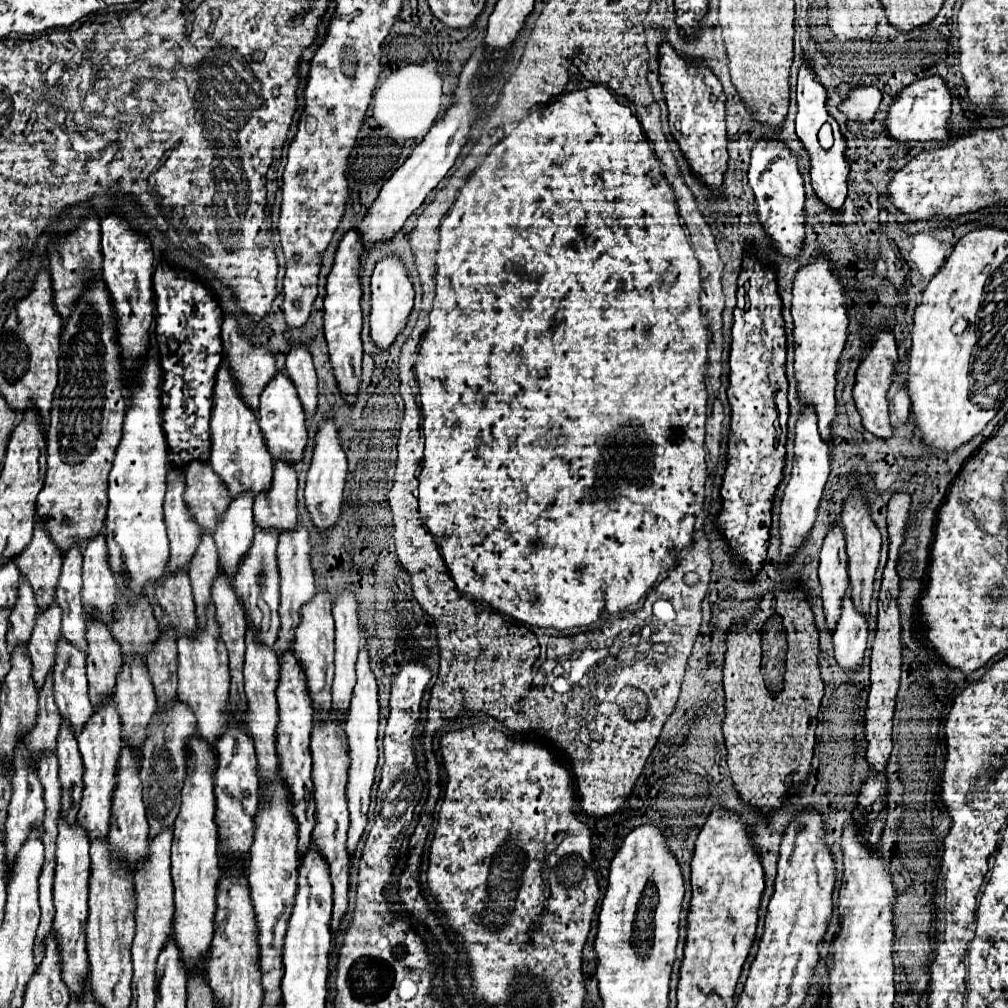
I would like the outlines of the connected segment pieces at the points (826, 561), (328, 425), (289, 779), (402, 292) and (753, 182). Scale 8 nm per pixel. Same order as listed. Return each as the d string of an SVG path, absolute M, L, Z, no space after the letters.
M835 525L825 537L819 563L819 583L821 583L821 599L823 599L827 631L833 633L841 617L841 601L845 599L849 589L845 539L839 525Z
M327 417L321 421L321 429L315 441L317 443L313 451L313 461L311 461L311 469L307 473L307 485L305 485L305 505L309 511L311 523L319 531L327 531L335 527L339 521L341 505L343 505L343 485L345 485L345 475L347 475L347 459L339 443L333 417Z
M293 651L281 657L281 679L277 687L279 701L279 725L277 725L277 755L279 755L279 773L285 777L285 785L293 789L293 817L297 817L297 825L301 829L297 851L299 857L309 849L311 831L315 827L315 801L313 801L313 781L311 781L311 753L309 753L309 737L313 729L313 705L305 685L305 673L295 659Z
M385 257L383 261L379 261L379 265L373 271L371 277L371 339L379 349L389 349L397 335L405 329L407 319L413 311L413 285L411 279L407 277L405 265L397 259L397 257Z
M767 139L757 141L751 151L749 185L755 193L759 223L769 235L773 249L787 259L797 259L803 251L803 239L805 239L805 213L803 213L805 191L803 191L803 177L797 169L797 159L793 151L783 141L767 141Z

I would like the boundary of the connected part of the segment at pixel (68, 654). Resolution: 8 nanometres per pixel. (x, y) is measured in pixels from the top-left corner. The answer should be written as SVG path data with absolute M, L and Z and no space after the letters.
M61 639L57 645L53 695L61 719L69 721L69 727L75 733L81 733L81 725L85 725L85 721L89 721L89 713L93 713L85 677L85 653L65 639Z

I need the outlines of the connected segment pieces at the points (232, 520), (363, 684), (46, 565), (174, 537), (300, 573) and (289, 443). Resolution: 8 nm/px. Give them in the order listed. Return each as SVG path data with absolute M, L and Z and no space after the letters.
M243 493L231 501L229 509L221 517L215 529L215 545L219 555L219 565L229 579L237 573L237 561L245 557L249 545L253 545L253 497Z
M361 649L359 661L357 661L357 685L353 691L351 707L349 707L349 719L345 725L347 745L349 745L349 779L347 779L347 803L349 803L349 831L347 831L347 851L349 857L353 857L355 847L365 831L367 825L367 809L369 809L369 795L373 787L375 777L375 765L377 765L377 727L379 727L379 703L377 703L377 679L369 667L369 655L367 649Z
M35 523L33 541L15 557L15 565L29 581L39 609L55 603L55 589L61 573L61 551L45 533L45 523Z
M171 467L167 475L167 493L165 493L165 525L171 543L169 571L187 571L189 557L193 557L199 541L199 527L191 519L191 513L183 501L185 491L185 471Z
M305 527L281 533L279 545L277 545L277 563L279 563L279 575L281 575L281 607L279 607L281 629L273 645L273 651L277 653L281 653L281 649L293 647L297 621L301 619L301 605L305 605L305 601L309 601L309 597L317 593L313 585L313 569L309 563L309 551L311 551L311 543L309 543L309 531Z
M277 373L273 381L265 387L261 395L261 407L259 407L259 425L261 433L265 437L265 445L273 457L273 461L293 461L297 465L303 459L303 451L307 445L307 429L305 429L305 413L299 403L297 391L291 383L291 379L283 373Z

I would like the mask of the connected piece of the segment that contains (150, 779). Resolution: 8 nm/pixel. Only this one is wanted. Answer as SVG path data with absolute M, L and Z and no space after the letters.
M181 701L169 703L167 711L157 711L153 717L153 725L149 727L141 763L141 785L145 793L149 839L161 833L161 829L173 829L175 825L177 809L181 807L181 785L185 783L185 769L189 755L185 753L185 741L189 741L193 733L195 733L195 717L191 709Z

